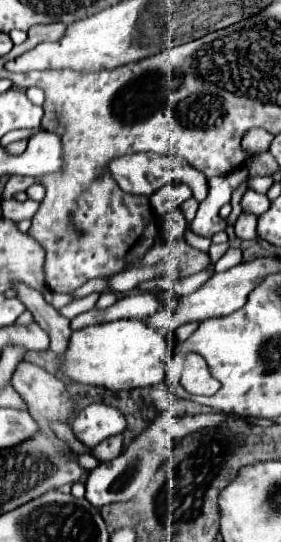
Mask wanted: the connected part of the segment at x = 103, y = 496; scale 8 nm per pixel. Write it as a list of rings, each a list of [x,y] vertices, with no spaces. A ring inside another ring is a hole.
[[[162,412],[118,458],[110,460],[110,462],[102,462],[98,468],[90,470],[88,478],[86,478],[86,500],[90,500],[90,504],[94,504],[96,508],[102,508],[106,504],[112,502],[124,502],[130,500],[132,496],[136,496],[136,492],[148,484],[154,476],[154,472],[160,468],[162,462],[166,462],[172,456],[174,446],[190,432],[196,432],[200,428],[208,428],[208,426],[216,426],[224,420],[226,416],[222,414],[202,414],[202,416],[184,416],[178,418],[170,412]]]

